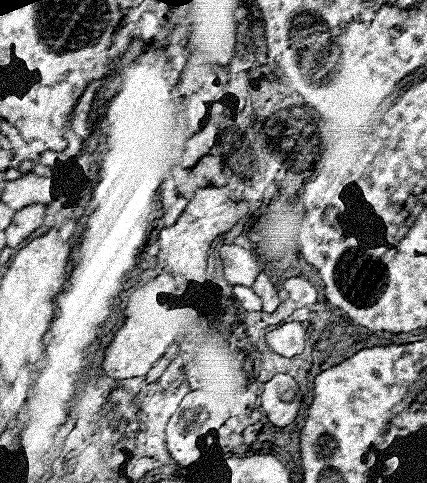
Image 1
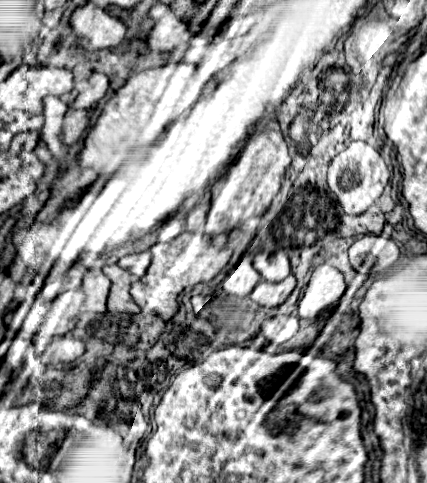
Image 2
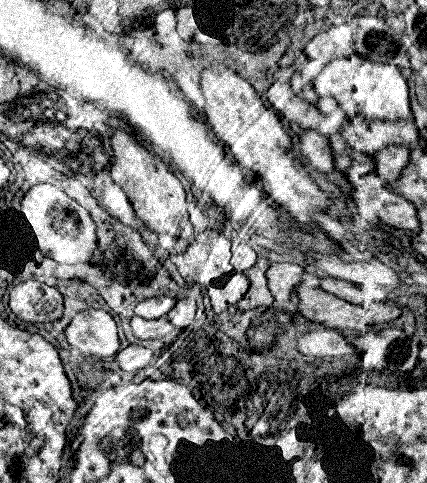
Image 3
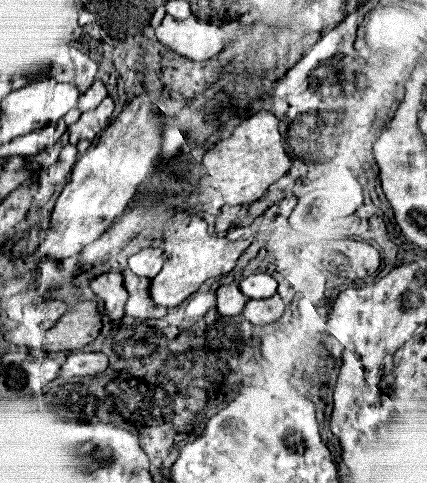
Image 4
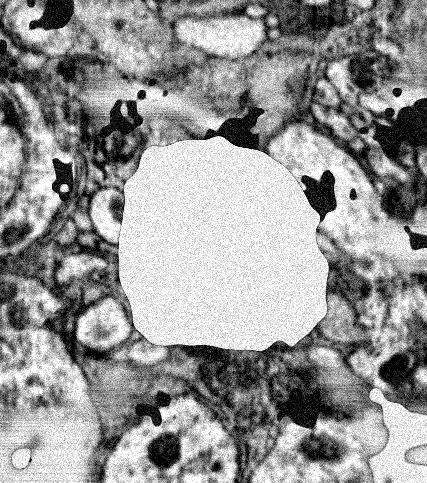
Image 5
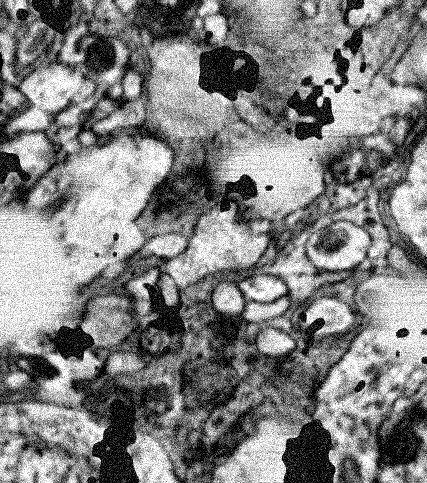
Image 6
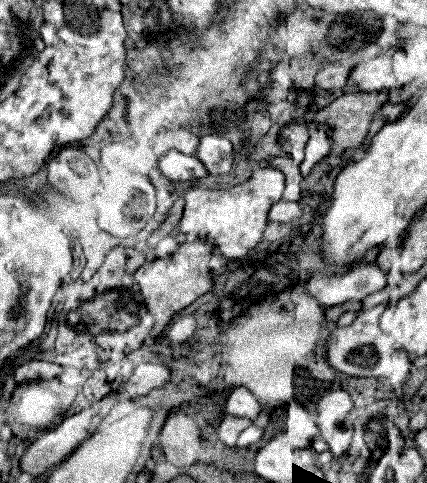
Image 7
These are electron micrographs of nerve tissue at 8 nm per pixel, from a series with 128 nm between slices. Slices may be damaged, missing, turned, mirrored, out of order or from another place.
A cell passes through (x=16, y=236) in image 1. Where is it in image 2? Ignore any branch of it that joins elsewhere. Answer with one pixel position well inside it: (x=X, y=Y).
(x=76, y=120)

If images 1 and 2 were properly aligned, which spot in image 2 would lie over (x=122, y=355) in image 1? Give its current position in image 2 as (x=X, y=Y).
(x=265, y=142)

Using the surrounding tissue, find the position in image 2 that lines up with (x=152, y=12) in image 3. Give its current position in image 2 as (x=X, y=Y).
(x=216, y=25)

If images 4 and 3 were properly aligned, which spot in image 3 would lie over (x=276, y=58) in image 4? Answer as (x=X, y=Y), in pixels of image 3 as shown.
(x=99, y=80)

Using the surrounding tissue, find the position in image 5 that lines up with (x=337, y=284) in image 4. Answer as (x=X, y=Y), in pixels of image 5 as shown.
(x=63, y=322)

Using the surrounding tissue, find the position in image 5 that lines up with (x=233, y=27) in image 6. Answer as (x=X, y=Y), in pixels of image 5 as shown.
(x=228, y=31)

